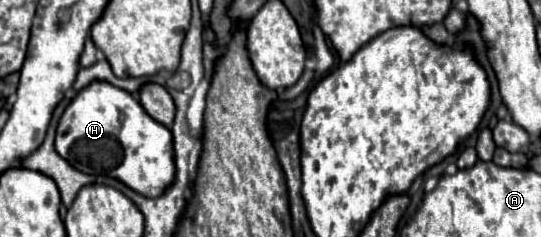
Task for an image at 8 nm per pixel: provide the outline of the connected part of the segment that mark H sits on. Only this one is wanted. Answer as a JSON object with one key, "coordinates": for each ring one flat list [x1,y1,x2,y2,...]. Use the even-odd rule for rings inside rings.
{"coordinates":[[104,81,84,87,66,107,58,131,56,151,78,171,114,177,146,197,158,197,174,181,172,131,154,121,132,93]]}

